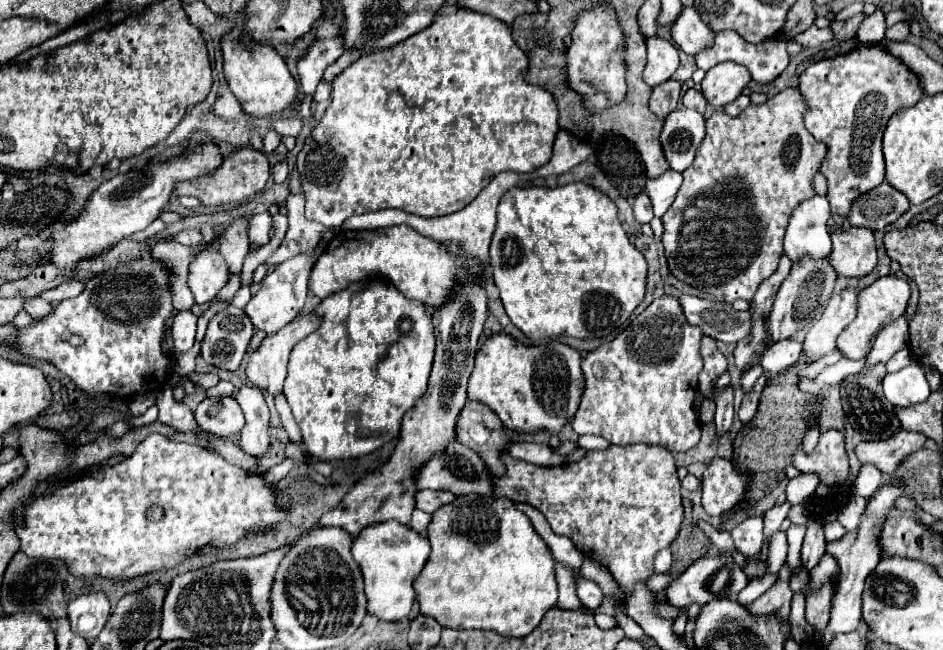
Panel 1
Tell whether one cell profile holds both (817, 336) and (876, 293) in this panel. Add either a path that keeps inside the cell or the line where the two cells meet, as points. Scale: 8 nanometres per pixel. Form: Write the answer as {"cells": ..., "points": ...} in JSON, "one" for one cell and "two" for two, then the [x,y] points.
{"cells":"two","points":[[837,349],[837,338],[840,336],[840,333],[856,318],[857,296],[859,292]]}

